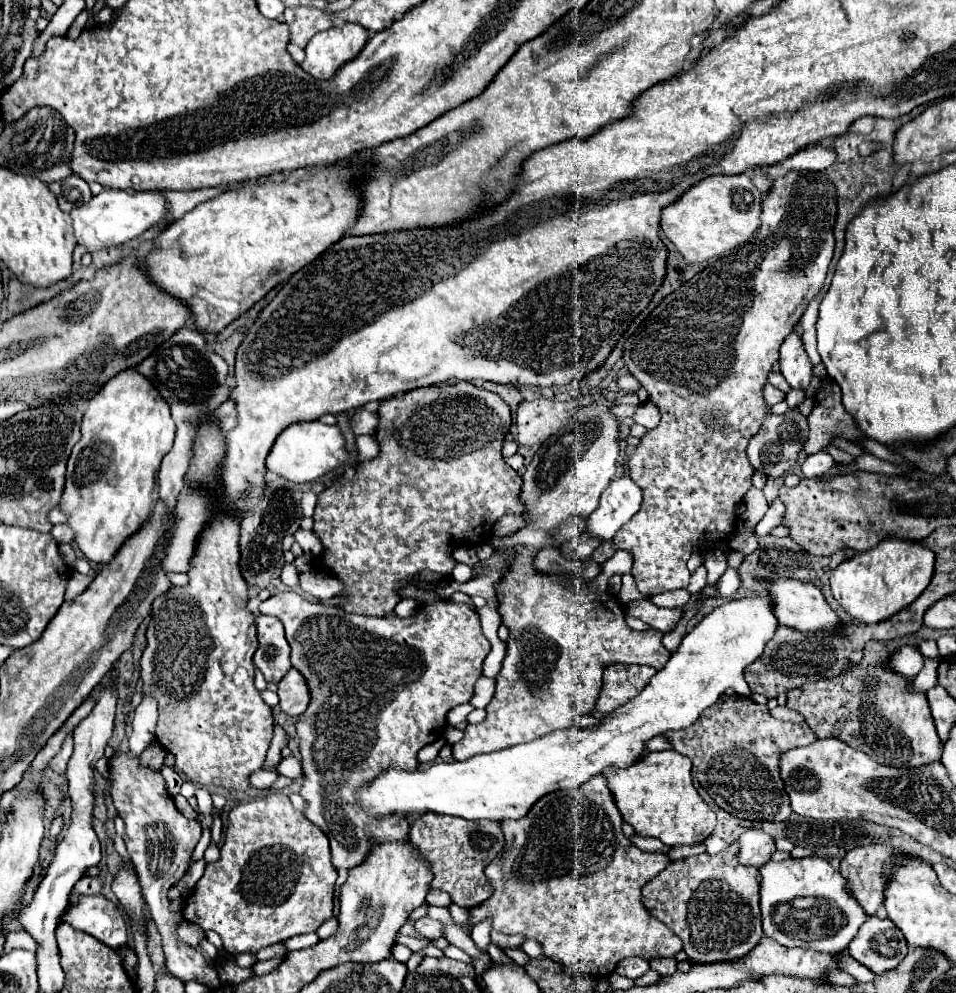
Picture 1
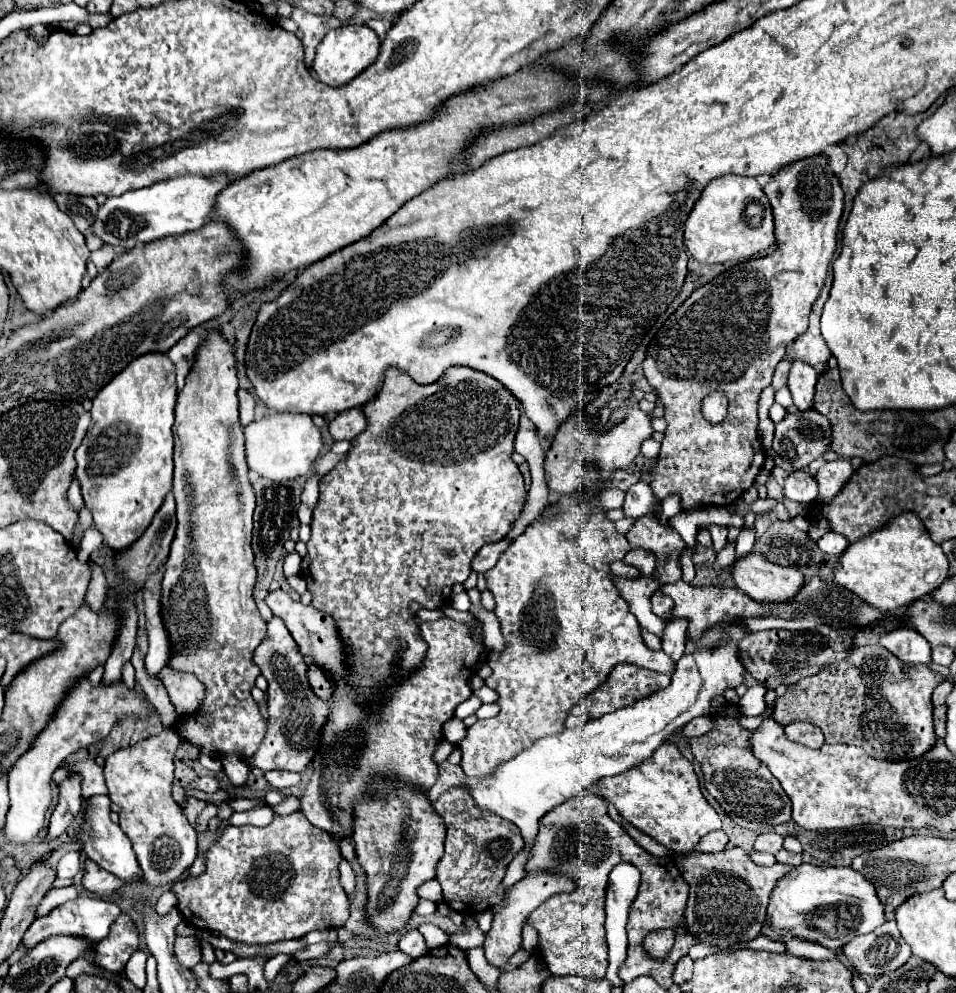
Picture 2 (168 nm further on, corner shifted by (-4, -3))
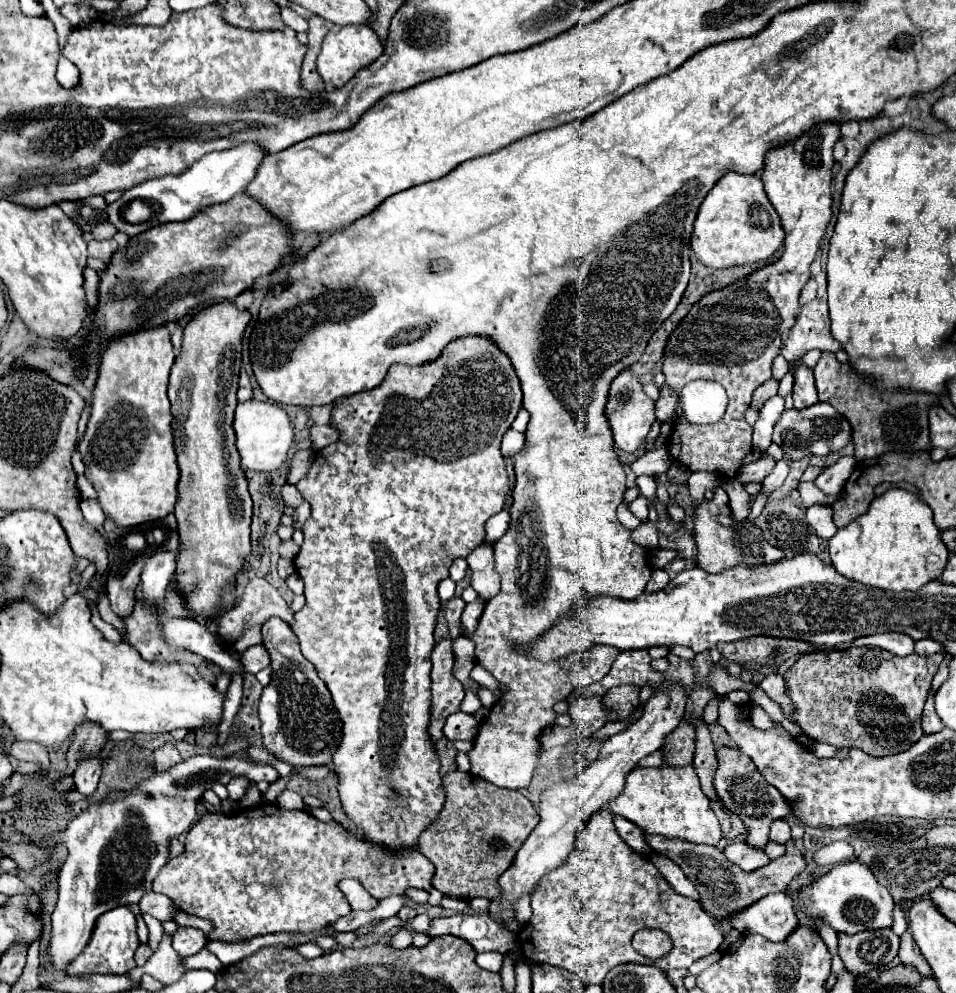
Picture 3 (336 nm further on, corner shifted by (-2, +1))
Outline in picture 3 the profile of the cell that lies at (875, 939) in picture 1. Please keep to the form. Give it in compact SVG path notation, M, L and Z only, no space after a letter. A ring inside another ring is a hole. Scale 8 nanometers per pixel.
M866 930L858 934L838 934L838 954L852 974L868 974L890 964L898 954L898 936L890 930Z

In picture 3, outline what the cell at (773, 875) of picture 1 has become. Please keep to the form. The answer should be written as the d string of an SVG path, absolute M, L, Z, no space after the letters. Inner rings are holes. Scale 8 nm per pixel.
M858 860L840 862L828 874L820 876L814 884L802 888L798 904L804 908L808 920L820 916L836 932L846 934L856 934L860 930L892 928L894 922L894 898L890 890L878 884L872 870Z

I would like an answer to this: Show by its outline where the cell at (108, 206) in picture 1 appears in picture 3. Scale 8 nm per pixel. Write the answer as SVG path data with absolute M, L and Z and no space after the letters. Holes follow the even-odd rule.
M242 142L240 146L234 146L230 150L210 152L206 156L202 156L196 164L192 164L192 168L188 168L188 172L184 172L180 176L164 176L160 180L148 180L144 184L138 184L136 188L130 188L128 192L124 192L124 196L120 200L116 200L108 206L108 222L112 222L120 232L126 232L128 236L136 236L136 234L140 234L152 226L164 224L164 222L188 220L200 208L228 202L232 196L244 192L246 186L256 176L256 170L262 164L266 154L268 152L260 144L254 144L254 142ZM136 198L140 198L144 202L152 202L152 218L142 224L130 224L122 216L124 210L128 208L128 204Z

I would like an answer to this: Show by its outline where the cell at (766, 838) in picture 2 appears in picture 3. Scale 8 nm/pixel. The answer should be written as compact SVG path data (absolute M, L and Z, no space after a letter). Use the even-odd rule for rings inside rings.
M784 818L774 820L770 824L770 840L778 842L778 844L786 844L790 840L790 824Z

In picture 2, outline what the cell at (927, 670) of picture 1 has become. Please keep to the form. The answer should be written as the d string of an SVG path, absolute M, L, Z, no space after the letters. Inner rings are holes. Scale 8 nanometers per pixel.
M898 628L880 638L880 644L888 650L898 650L902 660L924 660L924 664L932 662L930 644L912 628Z

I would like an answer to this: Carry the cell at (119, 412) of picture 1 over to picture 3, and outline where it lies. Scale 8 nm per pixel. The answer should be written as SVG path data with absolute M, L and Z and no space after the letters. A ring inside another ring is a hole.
M162 324L158 328L128 332L110 338L108 348L100 358L98 382L94 388L92 410L84 440L80 442L80 452L86 464L86 478L98 490L98 502L102 510L120 528L130 528L158 518L166 518L174 512L178 500L178 478L180 468L174 452L174 432L172 432L172 412L166 394L168 376L174 360L174 350L170 342L170 328Z

